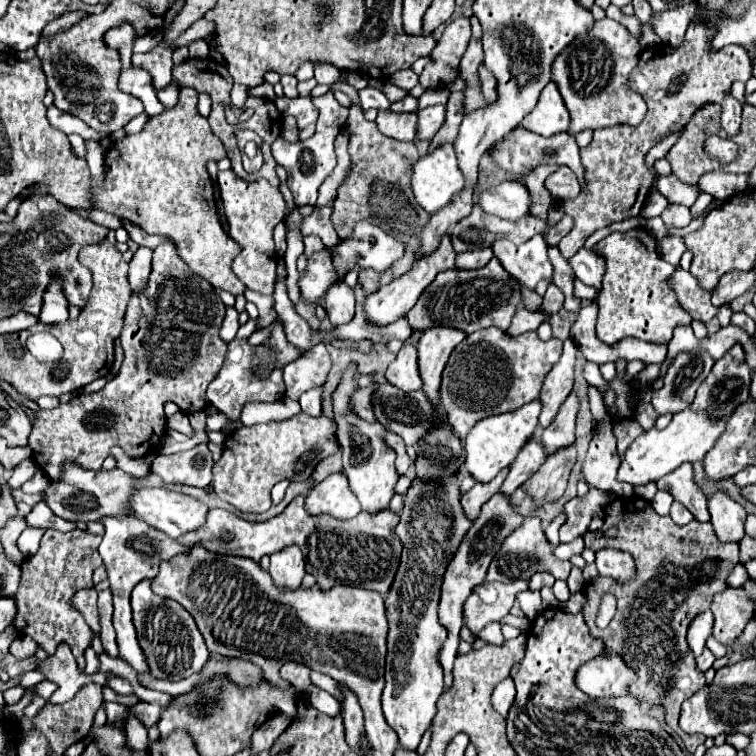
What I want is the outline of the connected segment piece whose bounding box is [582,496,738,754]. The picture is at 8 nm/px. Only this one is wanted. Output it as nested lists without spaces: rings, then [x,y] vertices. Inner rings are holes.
[[[638,496],[616,498],[606,506],[604,514],[604,526],[594,534],[588,532],[584,536],[586,548],[616,548],[632,554],[638,576],[628,584],[620,584],[618,580],[610,580],[606,576],[598,576],[596,582],[586,584],[582,588],[586,598],[582,606],[584,620],[590,634],[604,642],[602,652],[622,654],[622,660],[634,668],[636,680],[630,684],[628,694],[632,694],[640,704],[662,706],[666,710],[664,722],[682,738],[686,750],[692,754],[706,738],[680,732],[678,712],[686,698],[706,686],[706,680],[686,644],[686,630],[700,612],[710,608],[712,596],[726,588],[726,576],[738,564],[738,544],[722,544],[710,522],[698,526],[676,526],[670,516],[658,516],[652,506]],[[610,528],[618,528],[614,538],[606,538],[606,530]],[[606,592],[612,592],[618,598],[618,608],[612,622],[600,630],[594,624],[594,618],[600,598]]]

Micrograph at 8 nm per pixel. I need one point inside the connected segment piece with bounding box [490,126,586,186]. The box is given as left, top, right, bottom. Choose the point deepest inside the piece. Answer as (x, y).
(520, 152)

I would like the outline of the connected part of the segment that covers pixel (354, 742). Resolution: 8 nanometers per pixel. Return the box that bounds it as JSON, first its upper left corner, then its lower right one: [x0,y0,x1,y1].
[340,684,364,754]

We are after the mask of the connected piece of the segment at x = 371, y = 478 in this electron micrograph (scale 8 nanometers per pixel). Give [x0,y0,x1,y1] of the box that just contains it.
[334,366,398,514]

